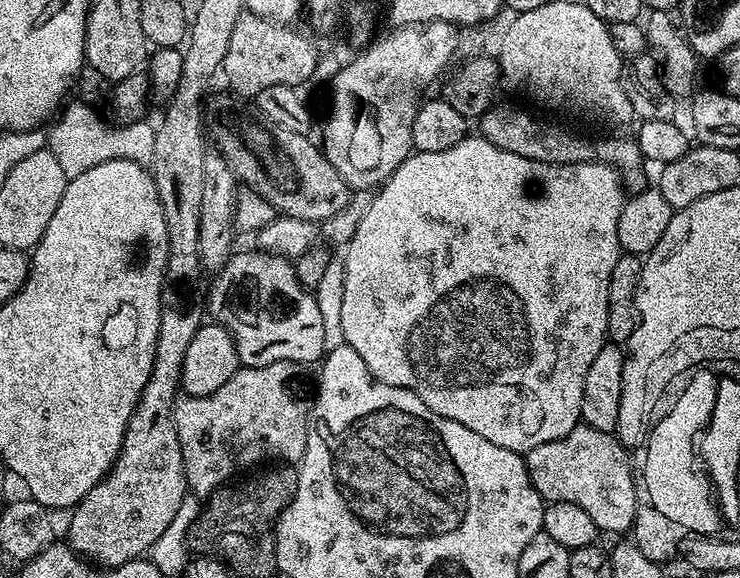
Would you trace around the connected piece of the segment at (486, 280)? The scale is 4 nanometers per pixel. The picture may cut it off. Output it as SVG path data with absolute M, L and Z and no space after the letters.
M479 134L469 135L458 146L450 146L450 150L438 150L437 152L413 151L404 161L392 171L392 175L379 185L378 191L372 196L372 205L366 218L358 222L358 228L352 235L352 239L346 245L348 253L342 256L344 269L346 270L346 290L342 297L342 334L344 343L358 350L362 362L374 374L376 380L386 382L390 386L398 386L418 394L434 414L442 414L442 418L450 418L454 422L462 422L466 430L474 430L474 434L482 434L486 442L494 442L494 446L506 446L506 450L514 450L521 454L527 454L534 450L534 446L542 446L546 442L554 442L570 430L574 430L581 423L580 411L582 410L582 390L586 386L586 374L594 363L594 357L598 350L608 340L608 291L610 290L610 274L614 274L614 265L621 256L620 243L618 242L618 218L622 214L622 206L626 199L625 189L622 187L622 177L616 169L608 164L599 162L585 162L582 164L551 164L550 162L538 162L530 158L522 158L518 154L510 154L498 146L494 146Z

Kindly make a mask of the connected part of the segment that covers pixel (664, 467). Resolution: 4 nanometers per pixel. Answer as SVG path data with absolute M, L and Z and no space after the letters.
M699 372L699 376L688 386L683 399L676 405L675 411L671 415L664 412L653 423L643 449L642 488L648 491L648 503L653 504L658 514L670 522L678 522L685 533L697 536L715 536L721 531L719 528L722 525L720 506L716 502L716 493L712 491L712 482L698 459L698 441L712 417L715 388L716 382L712 376Z

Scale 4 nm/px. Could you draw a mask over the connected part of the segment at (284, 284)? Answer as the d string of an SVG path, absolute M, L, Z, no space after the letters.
M259 250L237 251L224 263L223 268L215 273L213 280L216 281L213 282L212 289L209 292L207 289L206 292L207 315L232 335L243 367L261 368L287 360L311 366L325 355L326 330L322 327L322 314L318 311L318 302L315 295L300 284L295 263L289 257Z

